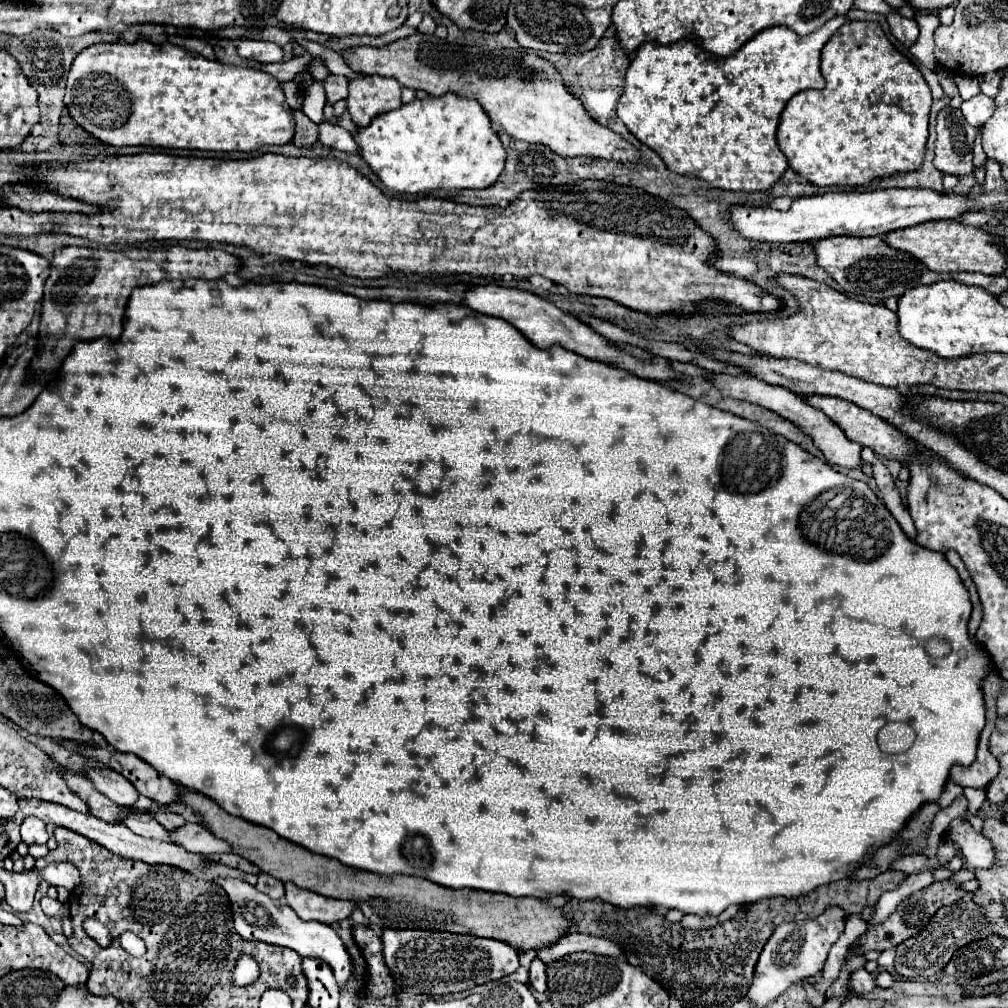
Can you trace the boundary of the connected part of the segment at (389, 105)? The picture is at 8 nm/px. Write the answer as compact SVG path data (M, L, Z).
M366 75L356 77L348 85L348 113L358 127L368 127L376 115L392 111L402 105L402 87L392 77Z

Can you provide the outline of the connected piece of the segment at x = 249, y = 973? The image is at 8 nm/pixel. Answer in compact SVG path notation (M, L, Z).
M242 953L242 955L236 959L234 971L232 971L232 983L234 983L236 987L246 987L246 985L252 985L258 977L260 977L258 961L256 961L252 955Z

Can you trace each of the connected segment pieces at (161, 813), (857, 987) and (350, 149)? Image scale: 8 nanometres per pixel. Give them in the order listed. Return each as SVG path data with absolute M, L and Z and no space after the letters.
M152 803L150 811L154 813L154 819L156 819L158 823L162 823L166 829L178 829L180 825L184 825L184 823L186 823L186 821L184 821L184 817L180 817L180 815L174 815L174 813L166 811L166 807L162 807L162 805L154 805L154 803Z
M858 969L846 979L846 989L856 991L856 993L868 993L874 989L874 977L866 969Z
M328 121L320 123L320 143L326 147L332 147L332 149L346 151L346 153L358 153L358 145L356 145L354 137L346 129L332 125Z

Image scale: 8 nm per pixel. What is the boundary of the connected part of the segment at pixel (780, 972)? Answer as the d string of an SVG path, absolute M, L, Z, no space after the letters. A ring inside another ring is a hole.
M828 907L828 911L824 911L816 919L780 923L766 943L766 945L772 945L774 949L764 949L760 953L760 961L756 965L756 977L746 997L750 997L756 1005L768 1005L776 1001L776 997L782 995L794 981L820 975L830 947L836 943L836 939L844 931L847 917L842 909Z

